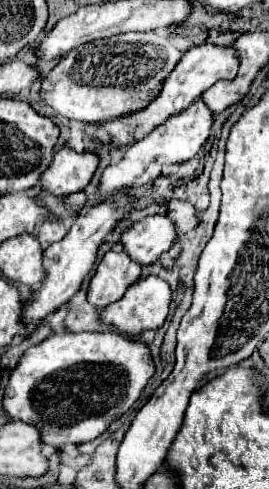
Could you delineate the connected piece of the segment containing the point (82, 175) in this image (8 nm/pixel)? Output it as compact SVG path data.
M61 148L59 152L55 152L53 162L45 170L45 174L41 174L41 190L53 196L79 192L89 184L97 164L99 160L91 152L77 154L73 148Z

